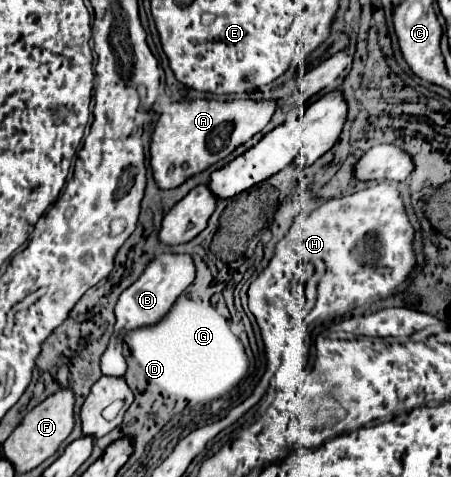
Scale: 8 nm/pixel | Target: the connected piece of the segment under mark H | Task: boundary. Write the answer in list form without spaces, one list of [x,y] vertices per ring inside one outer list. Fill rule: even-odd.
[[[379,183],[353,195],[331,199],[303,221],[295,221],[285,239],[279,241],[275,255],[265,267],[265,271],[249,287],[249,309],[261,327],[265,349],[275,349],[279,347],[279,343],[285,343],[287,339],[283,339],[283,335],[287,335],[289,329],[293,329],[307,317],[307,283],[315,283],[317,295],[323,295],[323,309],[333,309],[335,315],[345,315],[355,307],[391,295],[417,265],[413,239],[415,229],[407,217],[401,193],[389,183]]]

